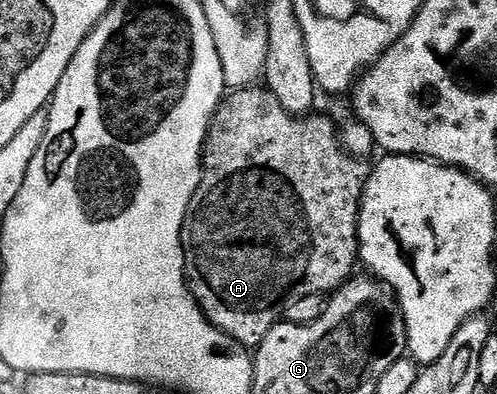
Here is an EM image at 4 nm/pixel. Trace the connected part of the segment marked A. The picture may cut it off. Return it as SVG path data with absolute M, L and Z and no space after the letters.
M264 86L242 87L226 94L221 100L221 106L217 108L209 123L209 132L205 134L205 146L201 152L201 180L195 197L191 197L191 205L187 209L181 230L181 244L185 254L185 281L189 284L189 294L201 306L201 312L224 335L230 335L234 341L246 349L256 349L261 343L261 338L274 325L282 322L285 309L289 304L312 295L328 296L349 282L354 274L353 266L356 268L359 263L357 222L361 208L361 194L367 178L367 167L364 167L359 160L352 159L341 148L332 121L317 114L313 113L308 117L288 115L283 105L279 105L277 98Z

